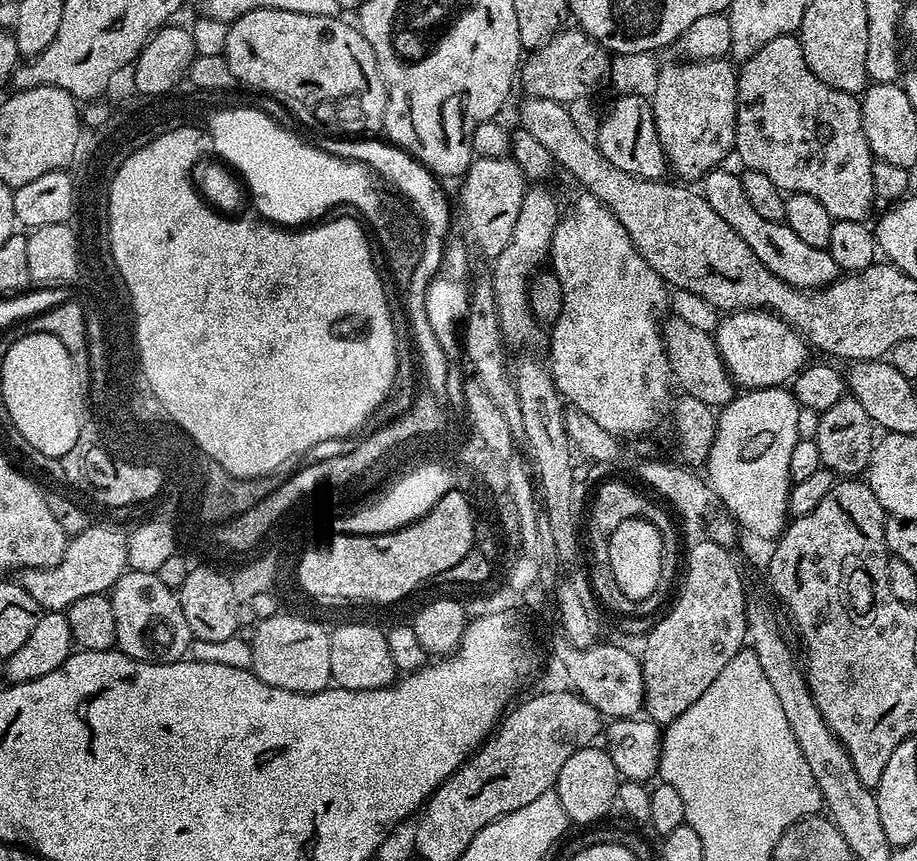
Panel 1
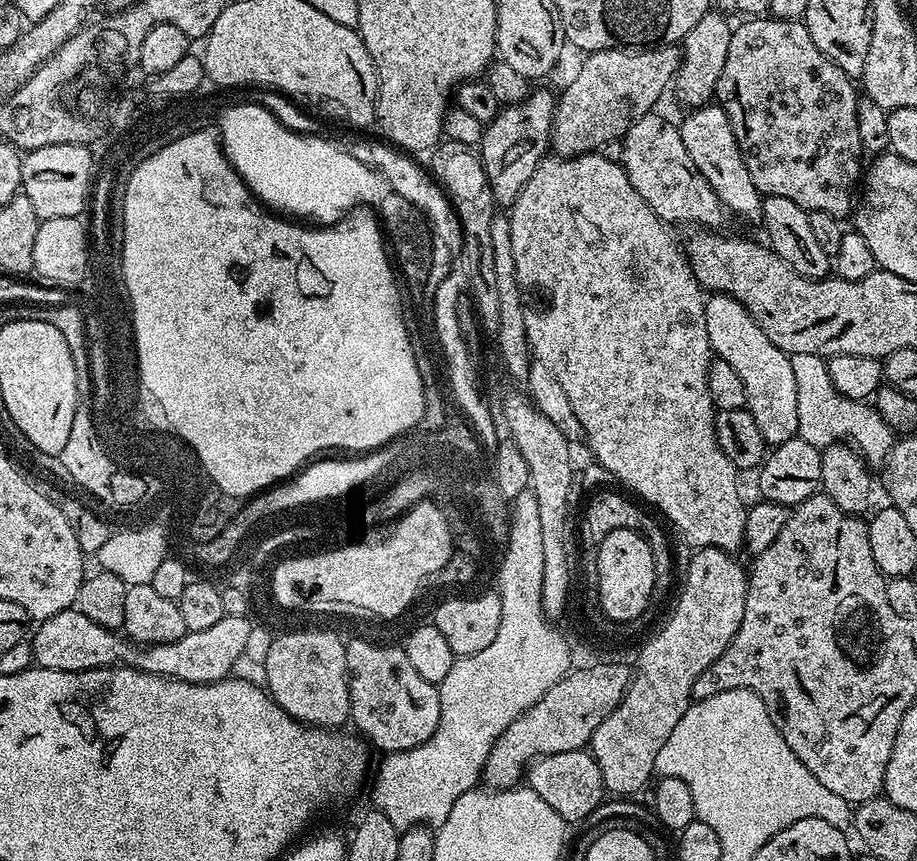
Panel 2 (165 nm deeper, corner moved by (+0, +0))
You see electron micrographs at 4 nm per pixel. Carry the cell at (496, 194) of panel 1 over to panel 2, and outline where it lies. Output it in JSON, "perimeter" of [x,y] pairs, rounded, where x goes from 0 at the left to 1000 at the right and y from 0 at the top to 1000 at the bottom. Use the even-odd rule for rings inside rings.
{"perimeter":[[[589,102],[577,106],[575,113],[566,121],[556,121],[546,124],[542,135],[527,148],[526,159],[521,166],[525,181],[535,181],[541,189],[537,192],[533,209],[539,221],[545,214],[554,214],[557,209],[570,211],[582,202],[600,172],[602,160],[602,139],[606,135],[607,113],[601,111],[595,103]],[[563,172],[563,181],[558,178]]]}

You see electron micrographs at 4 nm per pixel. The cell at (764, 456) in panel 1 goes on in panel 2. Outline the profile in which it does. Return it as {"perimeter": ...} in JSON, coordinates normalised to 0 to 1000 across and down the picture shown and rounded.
{"perimeter":[[[776,341],[768,350],[770,388],[778,410],[800,425],[814,453],[814,473],[827,490],[834,512],[845,518],[865,510],[870,503],[870,448],[866,448],[866,425],[859,410],[848,407],[831,384],[831,379],[818,369],[814,355],[799,344]]]}

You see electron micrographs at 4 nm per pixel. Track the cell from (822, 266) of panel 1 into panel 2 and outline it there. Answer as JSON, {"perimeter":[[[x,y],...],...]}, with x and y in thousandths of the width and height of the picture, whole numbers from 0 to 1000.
{"perimeter":[[[781,118],[756,125],[749,132],[751,135],[739,145],[739,152],[744,170],[750,178],[750,188],[759,194],[766,207],[770,207],[770,211],[774,211],[779,225],[783,225],[786,237],[795,247],[804,246],[811,256],[824,256],[829,251],[831,225],[822,216],[818,197],[814,197],[796,137]]]}

